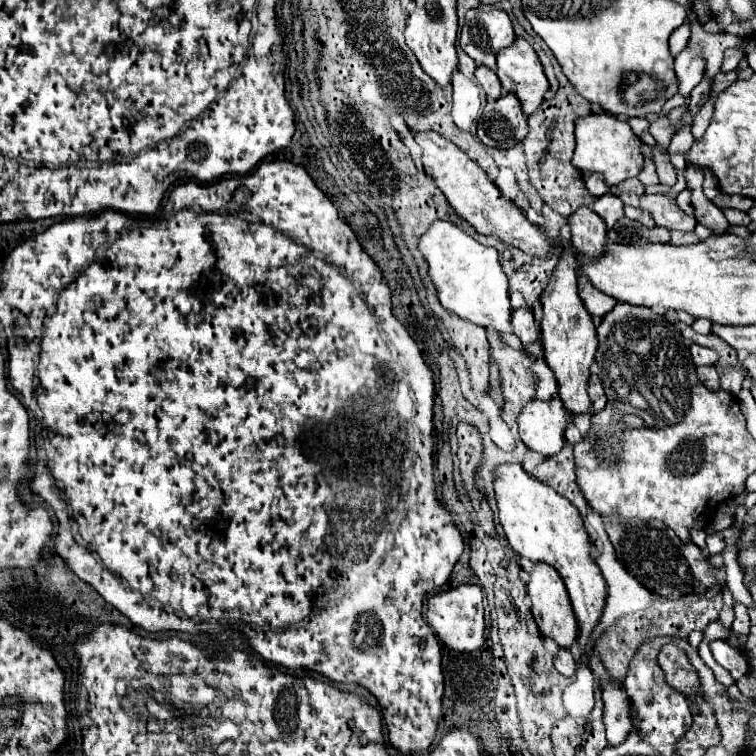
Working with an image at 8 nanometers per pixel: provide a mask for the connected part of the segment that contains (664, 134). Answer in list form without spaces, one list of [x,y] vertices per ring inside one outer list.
[[[667,116],[657,118],[657,120],[649,126],[649,132],[653,134],[653,138],[655,138],[655,142],[657,142],[659,146],[669,146],[669,140],[671,140],[671,136],[673,136],[673,128],[671,128]]]

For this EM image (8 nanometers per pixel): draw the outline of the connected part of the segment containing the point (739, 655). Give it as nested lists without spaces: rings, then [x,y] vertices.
[[[715,640],[709,644],[713,658],[729,670],[729,674],[733,676],[733,680],[739,680],[741,676],[745,676],[749,672],[749,662],[745,660],[745,652],[741,648],[733,648],[729,646],[727,640]]]

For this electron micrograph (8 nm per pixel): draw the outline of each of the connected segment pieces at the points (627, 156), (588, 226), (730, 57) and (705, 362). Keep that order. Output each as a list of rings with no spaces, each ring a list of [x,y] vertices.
[[[589,114],[577,118],[575,124],[575,154],[571,164],[581,172],[601,172],[607,186],[621,184],[627,178],[639,174],[643,166],[643,154],[639,150],[639,140],[629,128],[627,122],[611,116],[611,114]]]
[[[589,206],[575,210],[567,222],[571,226],[571,244],[581,256],[595,256],[605,248],[607,226]]]
[[[729,48],[725,50],[725,56],[723,56],[723,64],[721,64],[721,72],[731,72],[739,66],[739,60],[745,58],[737,48]]]
[[[691,344],[689,346],[691,350],[691,356],[693,356],[693,362],[695,366],[713,366],[717,362],[717,352],[713,352],[711,348],[703,348],[703,346],[697,346],[697,344]]]

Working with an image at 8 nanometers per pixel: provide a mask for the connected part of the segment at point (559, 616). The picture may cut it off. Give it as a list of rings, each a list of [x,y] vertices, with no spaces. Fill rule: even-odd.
[[[537,562],[533,566],[533,570],[529,572],[529,582],[527,582],[527,594],[533,602],[531,612],[535,616],[535,622],[541,630],[543,636],[553,638],[559,646],[569,648],[573,644],[573,640],[577,638],[577,622],[573,620],[573,610],[569,604],[569,596],[565,592],[565,584],[559,576],[559,572],[555,568],[551,568],[549,564],[541,564]]]

